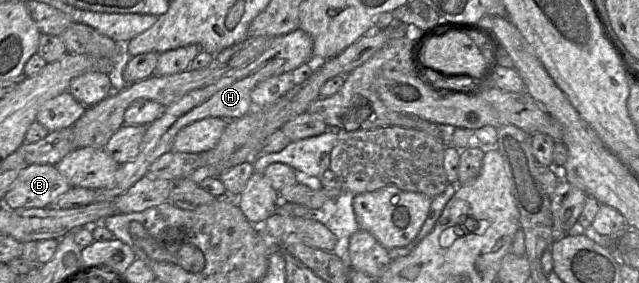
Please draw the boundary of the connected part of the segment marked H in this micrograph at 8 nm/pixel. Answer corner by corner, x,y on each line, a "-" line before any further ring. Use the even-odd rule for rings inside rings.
297,28
282,36
274,37
266,50
248,64
227,71
213,83
192,90
166,106
161,115
147,125
138,155
119,166
115,186
96,190
98,191
96,202
114,200
145,177
153,162
172,151
175,136
183,127
206,117
218,117
229,121
248,114
253,109
251,92
259,82
285,72
291,73
312,58
312,51
311,36

